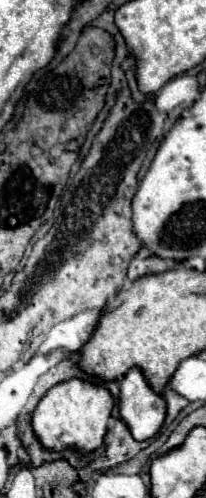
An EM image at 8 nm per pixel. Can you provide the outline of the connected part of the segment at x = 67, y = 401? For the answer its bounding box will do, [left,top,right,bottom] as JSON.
[32,378,114,452]

